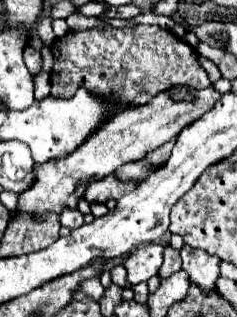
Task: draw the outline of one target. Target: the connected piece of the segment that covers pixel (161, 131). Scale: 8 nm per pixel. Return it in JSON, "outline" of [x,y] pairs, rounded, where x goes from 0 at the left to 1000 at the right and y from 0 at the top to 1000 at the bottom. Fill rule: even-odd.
{"outline":[[[747,268],[755,281],[806,287],[806,319],[738,319],[705,287],[654,300],[620,331],[553,338],[553,350],[519,350],[401,407],[316,476],[249,495],[207,502],[173,521],[148,521],[148,577],[80,615],[72,672],[131,672],[181,685],[198,666],[249,672],[266,653],[316,653],[333,621],[350,621],[359,590],[376,571],[435,565],[468,552],[502,521],[570,502],[603,502],[620,483],[654,476],[662,464],[696,457],[730,432],[755,426],[772,401],[865,363],[932,306],[899,274],[865,281],[806,281],[789,268]]]}

